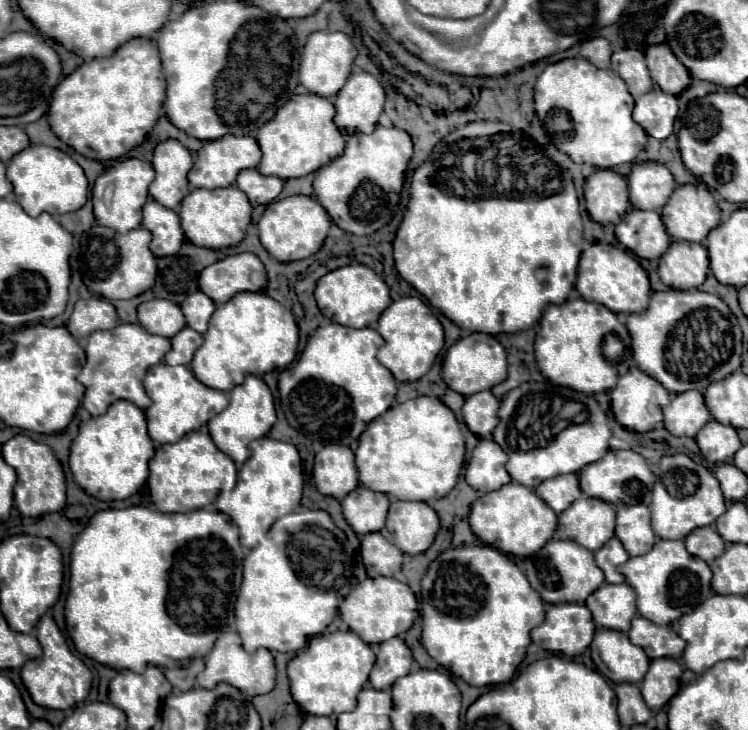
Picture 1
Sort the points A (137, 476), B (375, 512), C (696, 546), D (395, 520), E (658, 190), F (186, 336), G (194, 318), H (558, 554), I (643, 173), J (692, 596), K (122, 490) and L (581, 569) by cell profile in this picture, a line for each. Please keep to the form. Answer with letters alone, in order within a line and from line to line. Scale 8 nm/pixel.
A K
B
C
D
E I
F
G
H L
J

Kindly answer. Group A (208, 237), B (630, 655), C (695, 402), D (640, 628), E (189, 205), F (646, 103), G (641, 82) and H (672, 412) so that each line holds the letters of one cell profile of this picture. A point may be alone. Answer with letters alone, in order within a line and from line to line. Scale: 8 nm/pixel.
A E
B
C H
D
F
G

